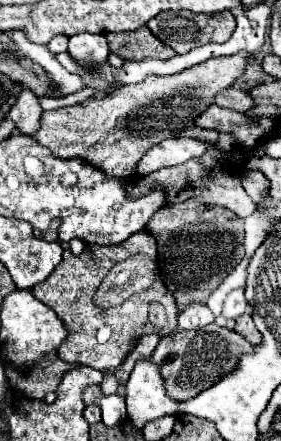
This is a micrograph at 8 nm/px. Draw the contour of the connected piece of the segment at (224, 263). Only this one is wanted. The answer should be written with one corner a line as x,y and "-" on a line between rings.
188,200
178,208
158,210
146,224
146,230
158,242
158,270
166,288
174,294
180,312
194,302
206,304
208,296
244,258
244,220
234,216
234,212
226,212
226,208
206,208
204,204
198,204
198,200

